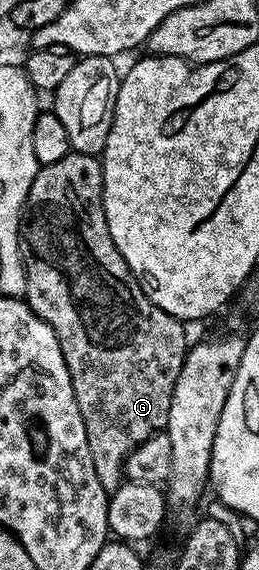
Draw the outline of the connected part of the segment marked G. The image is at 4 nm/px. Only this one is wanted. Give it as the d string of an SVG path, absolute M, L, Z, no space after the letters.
M70 151L66 154L66 158L58 158L58 162L43 165L30 186L30 194L24 203L22 220L26 226L21 227L20 230L20 249L22 250L22 262L24 263L26 278L28 279L24 296L26 297L27 304L34 310L34 314L38 314L38 318L42 318L42 322L46 322L50 326L50 330L54 330L54 334L58 338L58 346L62 346L62 358L66 358L66 366L70 370L70 382L74 386L74 398L78 402L78 410L82 414L82 422L86 426L86 442L90 446L90 458L94 462L94 474L98 474L98 482L102 482L105 492L111 494L115 492L119 484L125 479L124 464L128 461L128 457L132 455L136 447L142 442L149 440L151 436L155 436L157 432L163 430L166 426L168 415L170 414L170 398L174 398L174 382L178 382L178 374L182 370L184 360L188 356L190 339L188 340L187 334L184 333L185 325L181 321L175 320L173 316L166 314L166 310L154 306L154 302L150 302L150 298L146 298L146 294L142 290L142 286L134 278L130 266L126 266L126 258L122 258L122 254L118 254L118 246L114 246L114 238L110 238L110 226L106 226L106 214L104 213L104 165L97 157Z

